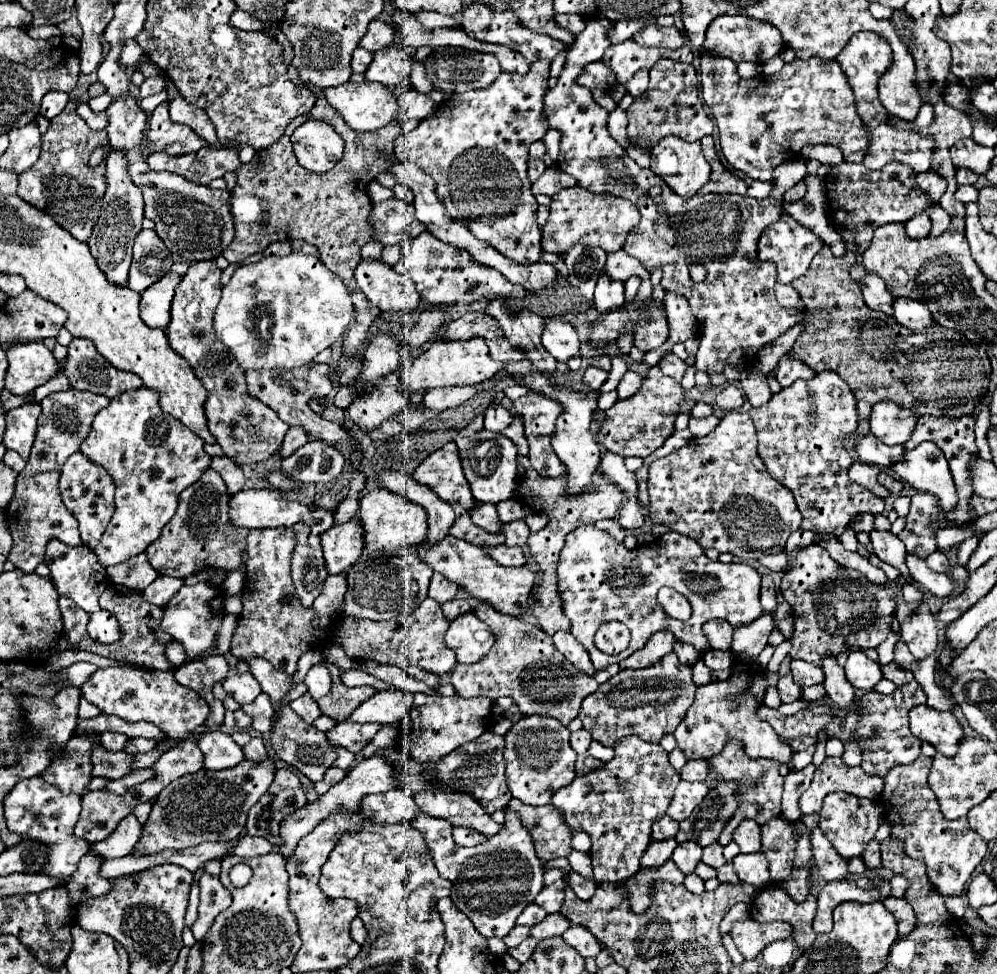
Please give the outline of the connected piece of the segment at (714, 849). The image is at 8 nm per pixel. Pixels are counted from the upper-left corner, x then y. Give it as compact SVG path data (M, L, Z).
M712 843L710 847L704 849L704 855L702 855L702 861L714 869L722 867L726 863L724 855L722 855L722 847L718 847L718 843Z

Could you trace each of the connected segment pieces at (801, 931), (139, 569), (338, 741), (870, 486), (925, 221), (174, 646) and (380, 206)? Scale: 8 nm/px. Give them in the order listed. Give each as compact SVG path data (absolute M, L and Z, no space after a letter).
M768 883L758 891L754 901L750 903L750 917L760 923L768 921L786 921L794 927L794 941L802 951L806 951L816 939L812 931L812 919L816 913L816 897L810 893L806 901L794 903L786 889L776 883Z
M144 553L124 561L122 565L108 567L106 571L114 583L130 587L130 591L144 591L158 577L158 575L154 575Z
M338 723L332 731L326 731L328 741L334 747L346 747L352 753L362 751L364 745L370 743L370 739L376 735L380 725L358 725L358 723Z
M860 461L852 463L852 467L848 471L848 475L854 483L866 487L868 491L872 491L880 499L888 499L890 491L886 491L886 487L878 485L878 481L876 481L878 473L880 473L880 467L870 467L870 463L860 463Z
M920 213L916 215L914 219L908 219L904 223L904 229L906 229L906 235L912 237L912 239L920 239L920 237L926 237L928 231L930 231L930 217L926 213Z
M172 641L168 647L166 647L166 657L170 659L170 663L174 665L182 665L186 661L186 655L184 655L184 649L178 641Z
M396 197L372 205L370 227L370 241L380 243L382 247L406 241L424 231L424 225L414 217L414 205Z

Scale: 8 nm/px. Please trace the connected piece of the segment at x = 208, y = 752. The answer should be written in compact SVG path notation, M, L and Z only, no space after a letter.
M206 731L196 741L200 751L204 753L204 767L212 771L230 769L244 761L242 749L232 741L230 735L222 731Z

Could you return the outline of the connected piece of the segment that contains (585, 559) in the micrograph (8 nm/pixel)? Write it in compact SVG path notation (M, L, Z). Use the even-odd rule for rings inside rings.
M594 525L578 527L566 535L566 545L560 551L558 561L558 591L562 593L564 613L572 625L570 631L590 653L596 669L630 657L636 649L644 647L652 633L662 629L672 631L678 641L692 643L694 637L694 641L706 645L706 637L702 633L704 621L726 619L732 627L754 621L762 613L760 581L762 575L754 567L746 563L710 561L694 539L686 539L686 535L678 535L676 531L668 531L656 537L650 545L630 551ZM662 585L672 587L690 601L692 617L688 621L672 619L658 607L656 591ZM612 619L624 623L632 635L628 649L618 655L602 653L594 645L594 635L600 623Z

